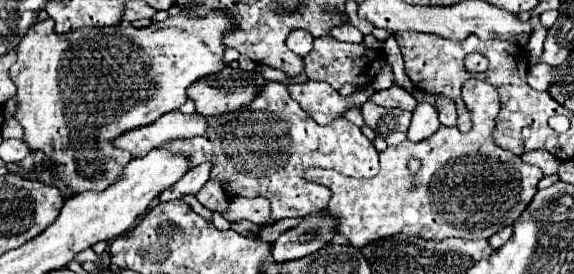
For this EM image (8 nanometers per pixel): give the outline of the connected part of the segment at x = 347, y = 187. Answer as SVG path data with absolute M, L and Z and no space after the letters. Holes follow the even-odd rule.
M469 79L463 85L461 97L473 121L467 135L457 127L441 127L427 141L389 145L379 153L381 171L373 179L351 179L331 169L305 171L303 177L307 181L333 191L327 209L335 213L339 233L343 233L353 247L399 233L433 241L447 237L489 239L505 225L513 225L527 209L537 193L537 183L543 179L543 171L495 145L493 129L499 113L495 87L479 79ZM411 157L421 159L421 169L413 177L407 169Z

